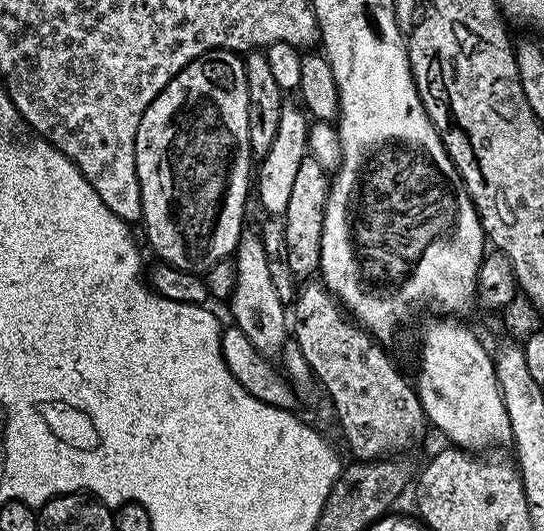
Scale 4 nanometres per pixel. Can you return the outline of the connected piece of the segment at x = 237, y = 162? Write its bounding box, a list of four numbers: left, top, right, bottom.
[135,48,251,274]

